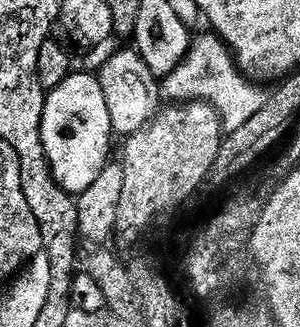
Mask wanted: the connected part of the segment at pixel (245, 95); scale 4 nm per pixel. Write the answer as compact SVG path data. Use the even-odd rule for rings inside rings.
M201 32L196 36L205 42L193 42L187 56L172 71L171 75L166 77L165 82L179 90L189 91L188 99L190 101L213 105L220 110L222 123L228 131L229 129L234 132L240 131L241 121L249 121L263 108L267 94L260 89L262 88L260 85L253 83L241 74L230 49L227 48L223 40L215 46L216 40L219 39L218 35L211 32ZM203 48L207 48L207 50L203 50ZM231 95L235 106L229 102L228 96Z

